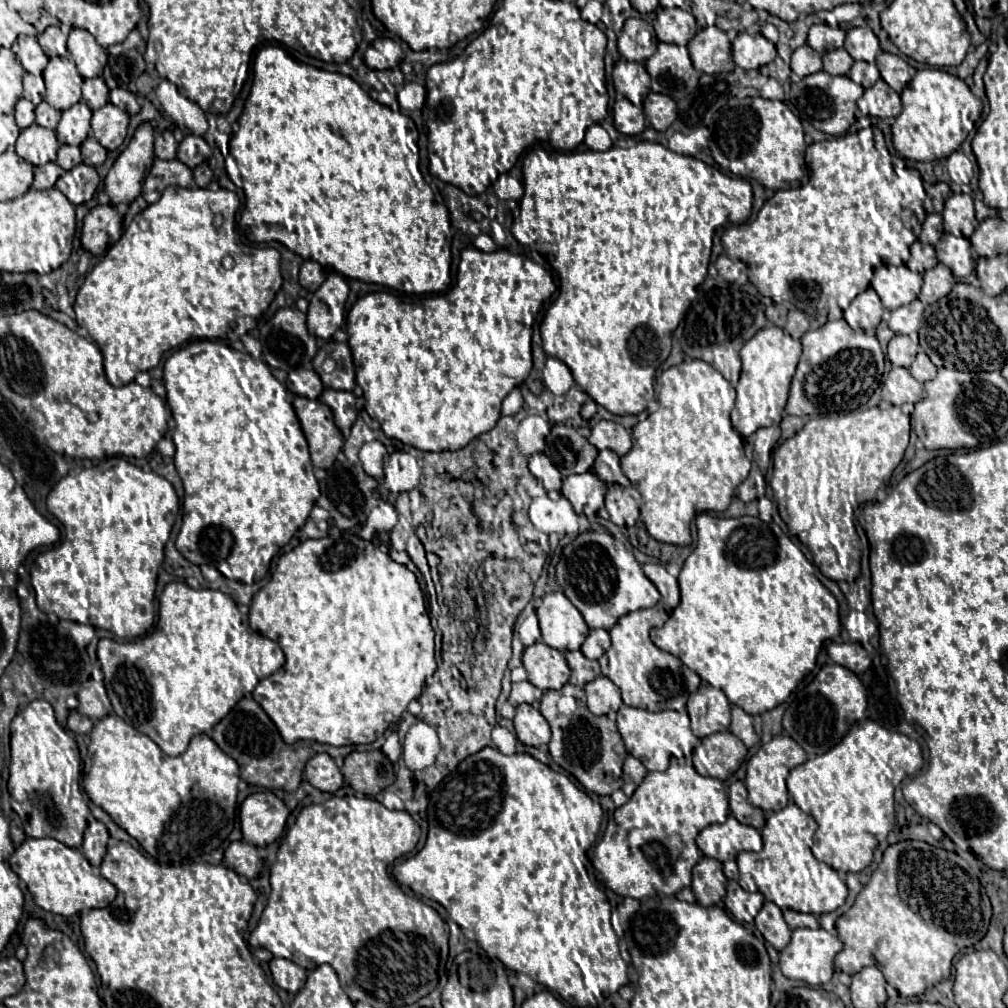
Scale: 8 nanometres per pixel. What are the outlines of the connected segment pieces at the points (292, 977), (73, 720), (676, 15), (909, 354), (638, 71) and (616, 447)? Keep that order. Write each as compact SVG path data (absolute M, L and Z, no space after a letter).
M271 959L269 969L271 969L275 985L281 987L281 989L285 989L285 991L297 993L305 985L305 979L307 979L305 969L297 967L289 959Z
M71 711L71 715L69 715L69 721L67 721L67 727L69 727L73 733L87 735L87 733L91 731L93 723L91 723L91 719L87 719L87 717L79 715L77 711Z
M659 9L657 19L653 21L655 35L663 43L675 43L675 45L687 45L695 33L697 23L695 17L689 11L683 9Z
M895 335L889 341L889 349L887 349L887 357L893 365L899 367L909 367L913 363L917 355L917 345L913 345L913 339L907 335Z
M621 59L613 69L613 85L615 91L627 97L635 107L643 107L643 99L649 93L649 73L643 63Z
M599 421L591 429L589 443L593 443L597 449L611 449L623 457L631 451L631 433L613 421Z

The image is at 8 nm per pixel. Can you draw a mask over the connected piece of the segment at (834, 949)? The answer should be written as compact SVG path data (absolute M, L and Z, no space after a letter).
M795 929L791 935L791 943L779 953L779 967L785 977L803 981L807 985L823 985L833 977L833 959L843 949L843 943L827 933L825 929Z

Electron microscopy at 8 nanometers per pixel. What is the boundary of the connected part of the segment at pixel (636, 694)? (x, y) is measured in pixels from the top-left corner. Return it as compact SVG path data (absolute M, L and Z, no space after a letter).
M661 603L649 609L639 609L623 615L611 633L611 647L599 659L601 673L611 679L619 689L623 703L629 707L641 707L645 711L685 711L689 695L699 689L699 675L685 667L675 655L655 647L649 639L649 629L661 627L667 621L667 611Z

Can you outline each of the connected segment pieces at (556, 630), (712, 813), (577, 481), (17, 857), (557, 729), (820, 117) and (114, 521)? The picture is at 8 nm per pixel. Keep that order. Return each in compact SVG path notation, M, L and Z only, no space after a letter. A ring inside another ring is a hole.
M561 591L543 597L537 607L537 619L543 641L561 653L577 651L583 645L585 635L589 635L583 615Z
M672 757L669 769L663 773L647 773L643 783L635 789L631 799L619 807L613 815L615 819L615 831L605 833L603 839L595 847L595 875L621 897L655 897L659 893L663 895L677 895L681 889L691 885L691 869L699 861L699 849L695 847L695 837L701 829L705 829L711 823L725 823L729 817L729 801L725 787L719 779L703 777L695 771L691 763L684 758Z
M591 471L565 477L563 489L561 489L561 493L571 501L575 513L609 519L604 505L605 491L607 491L607 485Z
M25 839L9 857L9 865L25 881L33 901L41 909L63 917L71 917L83 909L107 907L117 895L117 889L105 877L93 873L93 867L79 849L71 849L55 839Z
M567 683L559 691L545 691L541 697L541 713L551 725L551 741L549 753L557 765L561 765L567 773L571 773L587 793L609 795L621 783L621 763L627 755L617 725L607 717L595 717L585 705L585 691ZM561 697L573 697L577 709L571 715L563 715L557 707Z
M825 71L813 73L803 77L799 83L791 85L791 93L789 93L789 103L793 107L793 113L803 119L809 121L817 131L829 133L829 135L843 135L847 133L847 129L853 125L855 121L855 111L857 111L857 99L863 95L863 87L853 83L849 77L833 77Z
M107 457L91 469L83 469L79 475L63 477L47 495L47 509L65 527L65 541L41 553L31 567L31 585L39 609L55 613L59 619L89 623L119 637L131 639L145 635L155 619L153 601L157 573L163 563L163 547L180 512L173 485L165 477L135 467L123 457Z

